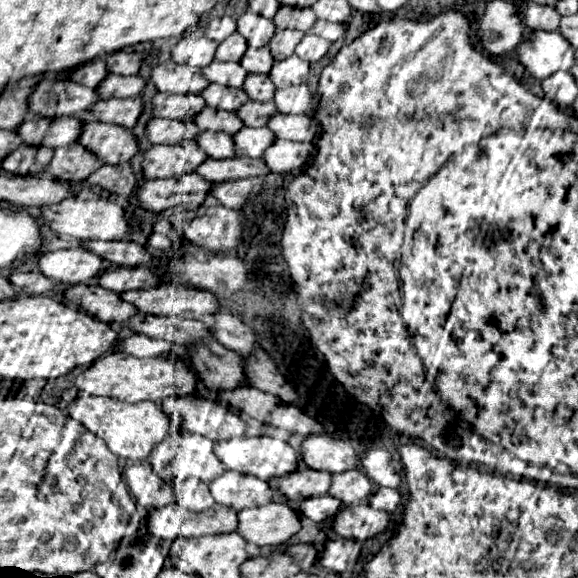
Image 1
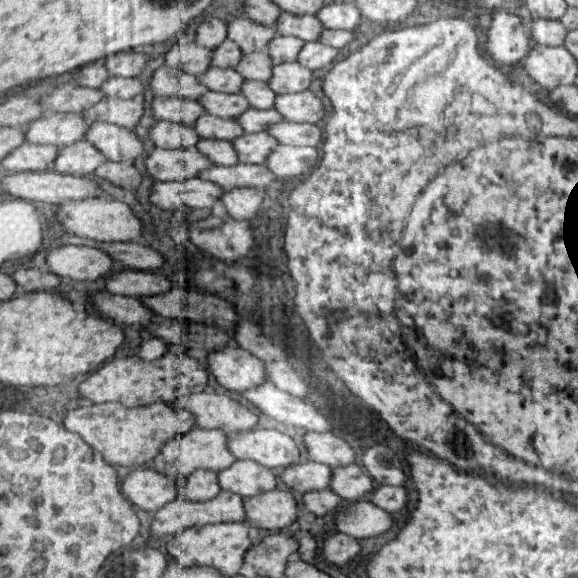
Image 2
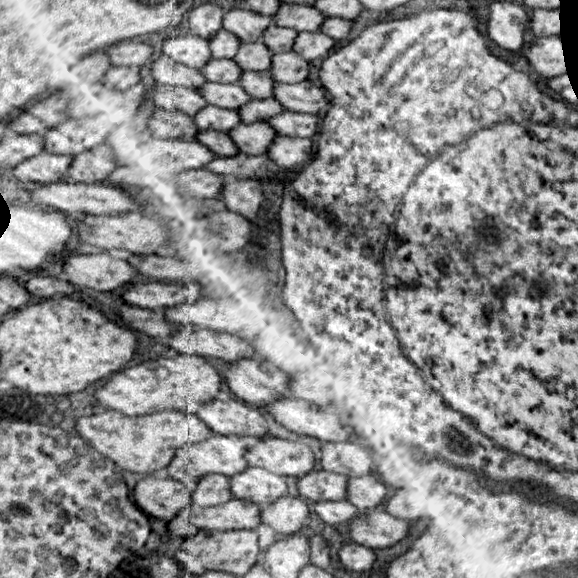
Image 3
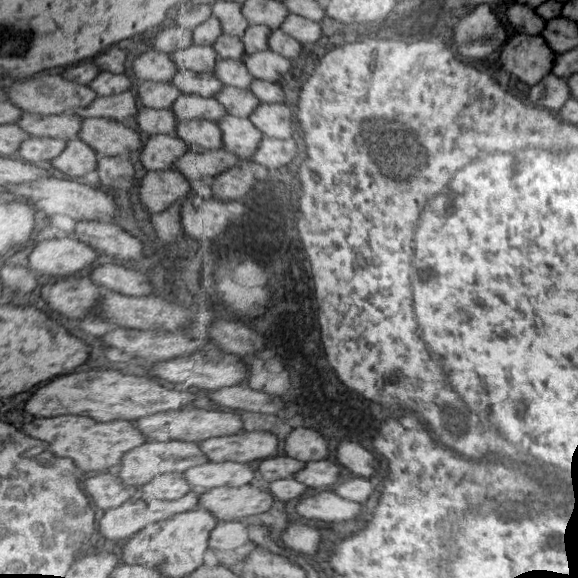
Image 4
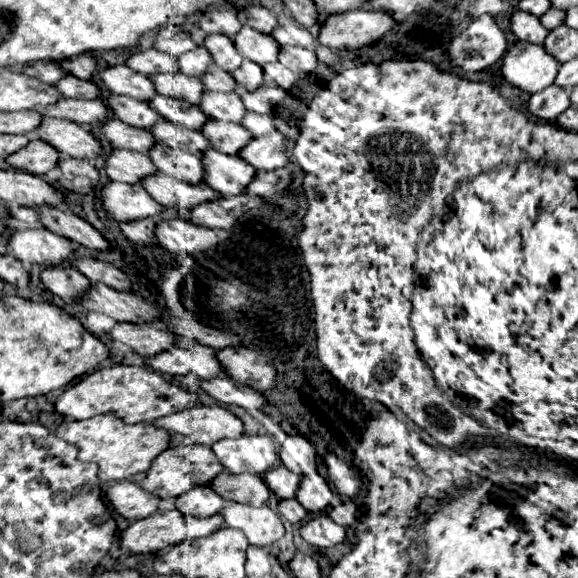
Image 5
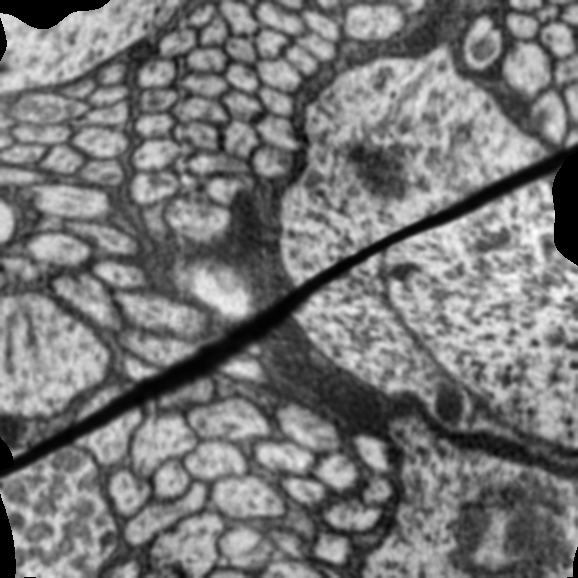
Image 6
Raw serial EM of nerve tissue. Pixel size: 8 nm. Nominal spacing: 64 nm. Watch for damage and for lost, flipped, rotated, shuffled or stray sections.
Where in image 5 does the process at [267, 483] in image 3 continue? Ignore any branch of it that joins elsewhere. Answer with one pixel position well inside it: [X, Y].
[240, 489]

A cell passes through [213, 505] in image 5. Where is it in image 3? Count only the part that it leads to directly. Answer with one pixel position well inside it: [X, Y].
[212, 491]

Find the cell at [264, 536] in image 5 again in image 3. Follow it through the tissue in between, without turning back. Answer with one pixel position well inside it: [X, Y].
[287, 516]

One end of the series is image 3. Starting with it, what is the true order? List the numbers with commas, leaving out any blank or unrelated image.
3, 2, 1, 6, 4, 5

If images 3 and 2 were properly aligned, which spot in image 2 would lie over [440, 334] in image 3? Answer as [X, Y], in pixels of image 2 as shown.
[448, 343]

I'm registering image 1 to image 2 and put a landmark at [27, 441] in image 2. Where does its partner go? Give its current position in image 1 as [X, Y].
[35, 424]

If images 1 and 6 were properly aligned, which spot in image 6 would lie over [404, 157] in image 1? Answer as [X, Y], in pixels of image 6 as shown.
[394, 194]

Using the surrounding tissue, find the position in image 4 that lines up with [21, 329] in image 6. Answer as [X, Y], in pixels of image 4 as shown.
[5, 333]

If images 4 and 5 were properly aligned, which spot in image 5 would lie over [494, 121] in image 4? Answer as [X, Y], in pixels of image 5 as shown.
[498, 130]

